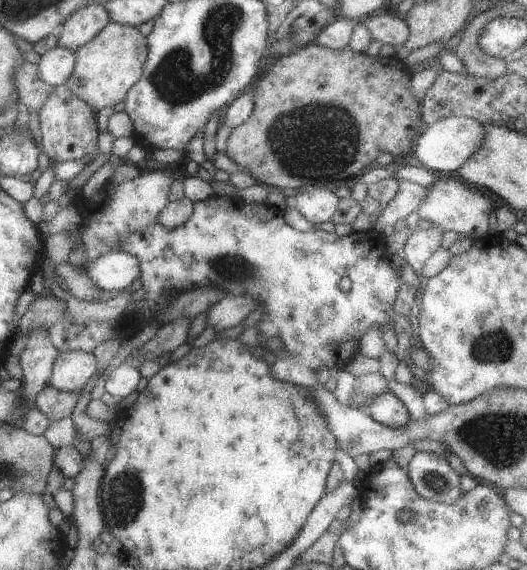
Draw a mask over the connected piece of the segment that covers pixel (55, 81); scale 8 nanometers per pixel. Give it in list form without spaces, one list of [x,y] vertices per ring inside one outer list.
[[[56,46],[43,52],[35,65],[38,78],[55,86],[64,83],[70,76],[74,63],[73,51]]]

